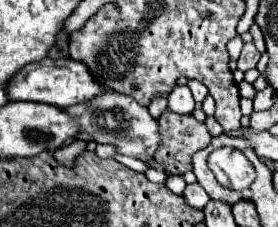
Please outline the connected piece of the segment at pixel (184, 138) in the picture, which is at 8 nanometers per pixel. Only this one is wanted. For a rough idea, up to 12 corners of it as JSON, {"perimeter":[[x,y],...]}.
{"perimeter":[[164,111],[156,163],[184,175],[210,143],[194,115]]}

